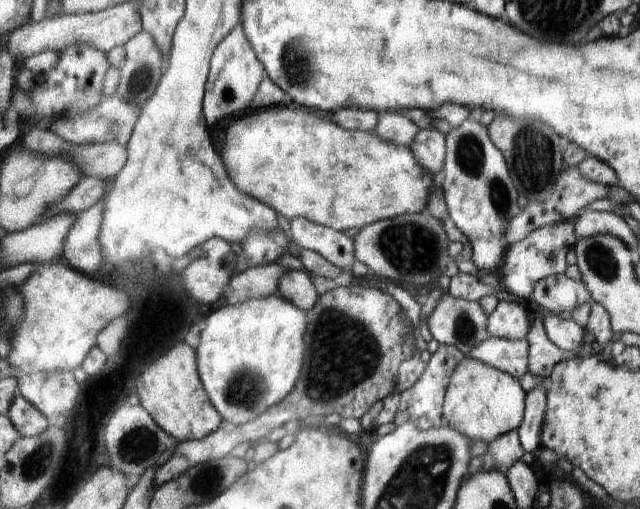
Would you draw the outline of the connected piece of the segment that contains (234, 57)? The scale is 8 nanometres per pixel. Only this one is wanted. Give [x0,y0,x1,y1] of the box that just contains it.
[203,24,267,125]

